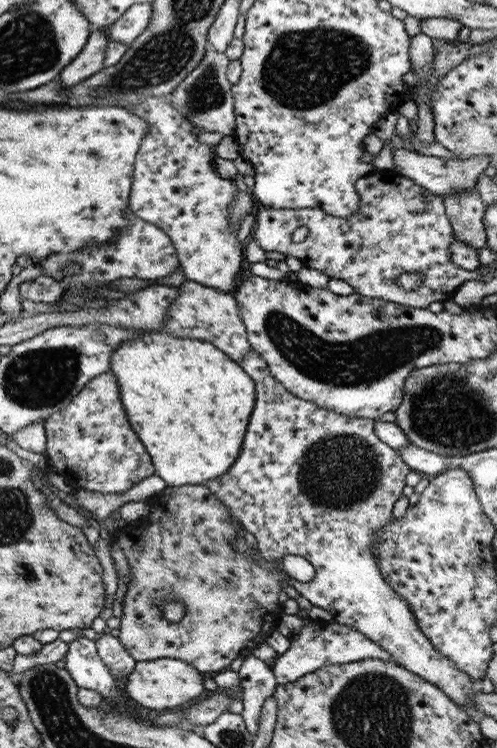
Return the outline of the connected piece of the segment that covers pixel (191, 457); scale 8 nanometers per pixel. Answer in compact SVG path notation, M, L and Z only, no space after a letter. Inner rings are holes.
M149 330L143 331L131 340L121 342L111 354L109 361L110 370L115 377L119 387L120 401L124 406L126 419L133 432L138 436L139 442L144 446L150 456L154 468L154 474L163 479L167 485L201 485L206 480L213 480L225 474L229 467L235 462L241 448L245 426L248 425L249 415L254 407L255 400L254 382L247 376L247 373L239 366L239 363L232 361L222 350L215 348L210 342L195 340L194 338L179 338L166 332Z

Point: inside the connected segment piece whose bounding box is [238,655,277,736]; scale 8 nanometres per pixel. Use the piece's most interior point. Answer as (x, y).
(257, 683)

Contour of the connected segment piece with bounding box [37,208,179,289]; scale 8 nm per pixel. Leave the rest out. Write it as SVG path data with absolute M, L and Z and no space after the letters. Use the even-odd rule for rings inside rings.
M129 208L124 210L122 217L119 234L110 243L83 247L77 253L48 254L37 264L42 274L58 282L64 289L80 287L82 282L103 287L117 278L159 279L171 274L179 264L170 238L158 226L137 218ZM67 263L79 265L80 270L74 276L66 276L63 267Z

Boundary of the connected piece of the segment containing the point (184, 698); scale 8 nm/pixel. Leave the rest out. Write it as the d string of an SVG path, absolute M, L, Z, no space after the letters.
M157 658L156 660L135 662L135 667L126 676L125 692L142 708L149 710L170 709L191 702L204 692L201 673L178 659Z

